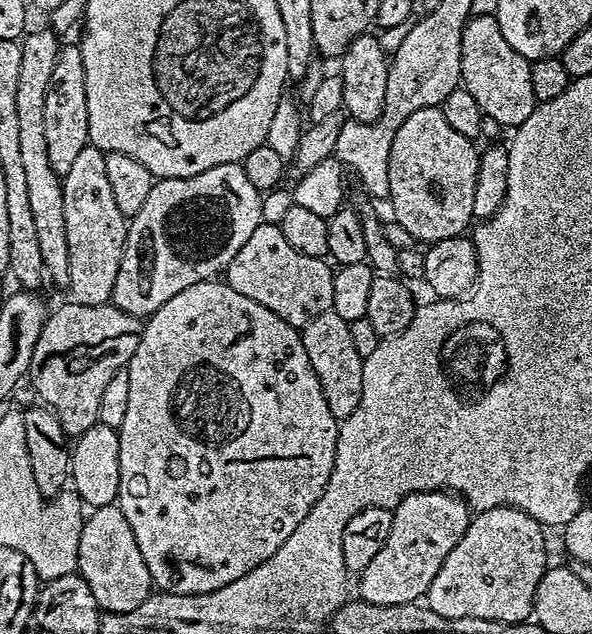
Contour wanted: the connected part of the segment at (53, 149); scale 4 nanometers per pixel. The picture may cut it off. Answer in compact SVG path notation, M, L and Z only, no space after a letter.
M63 44L59 48L58 58L52 70L51 83L44 97L44 120L45 138L48 142L48 163L52 165L52 171L65 175L90 140L88 95L81 44Z

